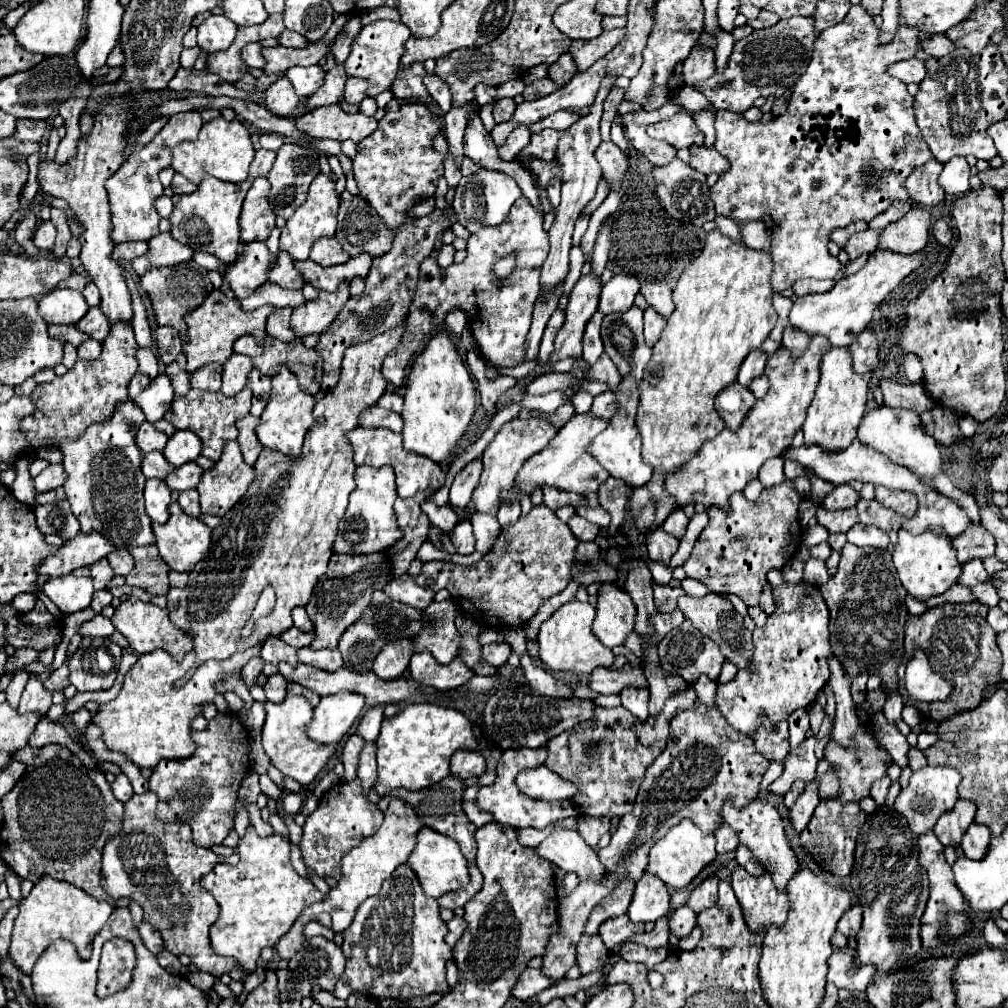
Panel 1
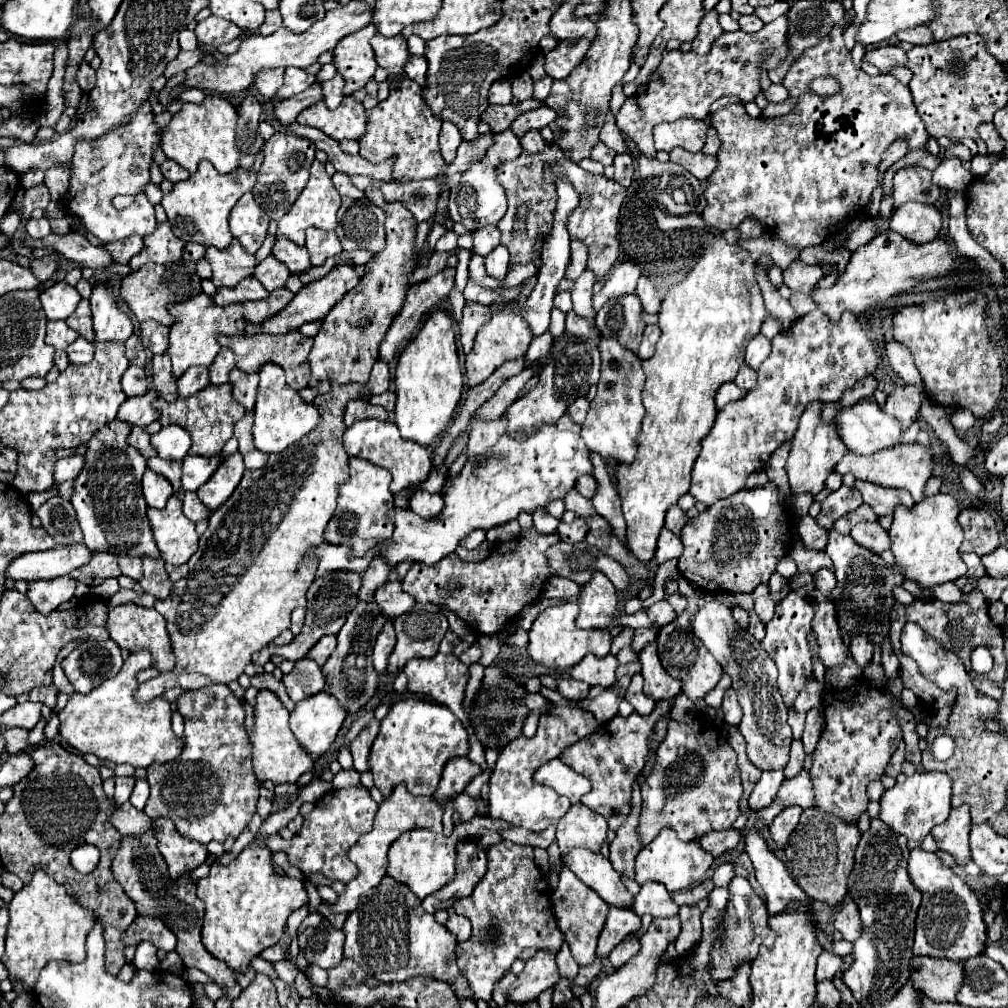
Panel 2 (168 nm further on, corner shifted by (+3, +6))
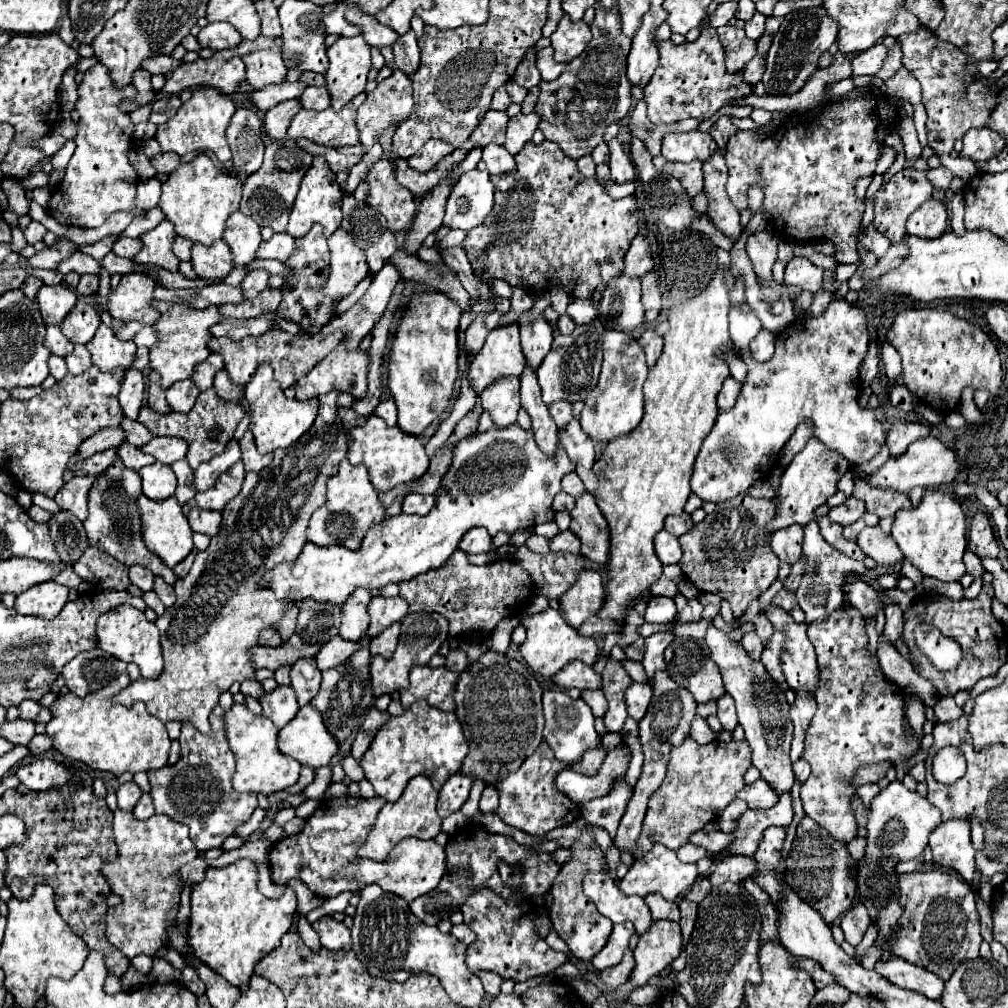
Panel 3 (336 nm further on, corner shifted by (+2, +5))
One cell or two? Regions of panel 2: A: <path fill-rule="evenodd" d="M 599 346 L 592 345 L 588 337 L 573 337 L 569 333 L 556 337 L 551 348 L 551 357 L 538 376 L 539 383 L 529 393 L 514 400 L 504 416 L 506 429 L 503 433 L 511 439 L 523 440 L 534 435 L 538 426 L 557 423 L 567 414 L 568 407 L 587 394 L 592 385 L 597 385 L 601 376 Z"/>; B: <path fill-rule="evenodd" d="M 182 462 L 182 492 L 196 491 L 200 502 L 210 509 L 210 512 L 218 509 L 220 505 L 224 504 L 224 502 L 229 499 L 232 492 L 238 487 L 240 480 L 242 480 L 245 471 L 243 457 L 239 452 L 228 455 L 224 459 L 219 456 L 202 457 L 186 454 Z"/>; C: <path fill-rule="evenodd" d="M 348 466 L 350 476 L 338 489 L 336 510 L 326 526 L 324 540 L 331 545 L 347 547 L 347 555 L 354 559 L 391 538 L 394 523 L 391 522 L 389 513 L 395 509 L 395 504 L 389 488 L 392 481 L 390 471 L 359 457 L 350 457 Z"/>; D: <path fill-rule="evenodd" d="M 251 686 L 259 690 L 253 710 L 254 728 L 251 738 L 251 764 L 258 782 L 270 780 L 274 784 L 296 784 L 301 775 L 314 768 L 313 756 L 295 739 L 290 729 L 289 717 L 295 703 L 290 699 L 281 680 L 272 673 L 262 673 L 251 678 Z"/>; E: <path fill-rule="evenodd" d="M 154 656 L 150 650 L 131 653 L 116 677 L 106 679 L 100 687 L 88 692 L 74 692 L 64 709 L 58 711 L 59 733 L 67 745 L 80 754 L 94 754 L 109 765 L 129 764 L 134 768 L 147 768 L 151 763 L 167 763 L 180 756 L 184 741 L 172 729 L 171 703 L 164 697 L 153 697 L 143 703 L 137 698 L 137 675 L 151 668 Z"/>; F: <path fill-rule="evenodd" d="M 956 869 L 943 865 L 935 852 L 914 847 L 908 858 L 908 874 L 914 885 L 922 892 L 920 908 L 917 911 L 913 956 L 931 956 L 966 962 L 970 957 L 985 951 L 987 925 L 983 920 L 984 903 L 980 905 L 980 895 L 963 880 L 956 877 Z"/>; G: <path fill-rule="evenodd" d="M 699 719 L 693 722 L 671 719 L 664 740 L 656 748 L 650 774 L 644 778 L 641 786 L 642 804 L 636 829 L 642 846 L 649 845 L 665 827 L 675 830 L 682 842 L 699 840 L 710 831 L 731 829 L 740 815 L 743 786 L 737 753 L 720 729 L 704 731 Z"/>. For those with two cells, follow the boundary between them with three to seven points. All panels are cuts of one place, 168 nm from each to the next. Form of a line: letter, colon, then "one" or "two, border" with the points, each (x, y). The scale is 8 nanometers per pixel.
A: one
B: two, border (223, 459), (211, 475), (195, 490)
C: one
D: two, border (259, 690), (271, 690), (290, 711)
E: one
F: one
G: one

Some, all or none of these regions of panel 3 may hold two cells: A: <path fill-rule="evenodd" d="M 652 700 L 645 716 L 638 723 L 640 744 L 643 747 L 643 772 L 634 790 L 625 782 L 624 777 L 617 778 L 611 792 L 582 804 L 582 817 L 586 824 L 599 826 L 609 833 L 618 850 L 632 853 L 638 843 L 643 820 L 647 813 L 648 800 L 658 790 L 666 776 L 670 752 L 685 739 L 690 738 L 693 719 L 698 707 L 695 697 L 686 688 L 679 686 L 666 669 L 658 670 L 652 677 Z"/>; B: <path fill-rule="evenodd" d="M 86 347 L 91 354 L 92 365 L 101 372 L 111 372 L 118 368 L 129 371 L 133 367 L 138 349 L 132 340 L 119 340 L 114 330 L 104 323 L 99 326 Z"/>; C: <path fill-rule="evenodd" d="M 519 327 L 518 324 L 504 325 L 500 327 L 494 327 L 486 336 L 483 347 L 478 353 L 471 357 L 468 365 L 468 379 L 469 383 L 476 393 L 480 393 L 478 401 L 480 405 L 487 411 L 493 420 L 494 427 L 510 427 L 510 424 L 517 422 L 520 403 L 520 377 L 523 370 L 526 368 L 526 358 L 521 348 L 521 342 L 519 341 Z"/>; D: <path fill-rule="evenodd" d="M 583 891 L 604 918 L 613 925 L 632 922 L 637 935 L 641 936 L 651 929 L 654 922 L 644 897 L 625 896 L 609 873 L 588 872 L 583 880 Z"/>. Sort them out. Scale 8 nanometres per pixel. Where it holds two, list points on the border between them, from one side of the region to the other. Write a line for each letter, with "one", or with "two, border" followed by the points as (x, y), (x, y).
A: two, border (632, 790), (623, 815), (613, 840)
B: one
C: two, border (519, 377), (516, 375), (504, 375), (489, 383), (479, 392)
D: one

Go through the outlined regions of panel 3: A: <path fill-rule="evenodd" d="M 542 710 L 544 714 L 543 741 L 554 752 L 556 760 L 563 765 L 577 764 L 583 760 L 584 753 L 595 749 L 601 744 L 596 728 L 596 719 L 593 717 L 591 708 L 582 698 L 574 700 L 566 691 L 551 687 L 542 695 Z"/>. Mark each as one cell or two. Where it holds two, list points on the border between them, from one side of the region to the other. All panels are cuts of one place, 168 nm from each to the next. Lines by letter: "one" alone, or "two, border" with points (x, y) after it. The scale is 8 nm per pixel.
A: one

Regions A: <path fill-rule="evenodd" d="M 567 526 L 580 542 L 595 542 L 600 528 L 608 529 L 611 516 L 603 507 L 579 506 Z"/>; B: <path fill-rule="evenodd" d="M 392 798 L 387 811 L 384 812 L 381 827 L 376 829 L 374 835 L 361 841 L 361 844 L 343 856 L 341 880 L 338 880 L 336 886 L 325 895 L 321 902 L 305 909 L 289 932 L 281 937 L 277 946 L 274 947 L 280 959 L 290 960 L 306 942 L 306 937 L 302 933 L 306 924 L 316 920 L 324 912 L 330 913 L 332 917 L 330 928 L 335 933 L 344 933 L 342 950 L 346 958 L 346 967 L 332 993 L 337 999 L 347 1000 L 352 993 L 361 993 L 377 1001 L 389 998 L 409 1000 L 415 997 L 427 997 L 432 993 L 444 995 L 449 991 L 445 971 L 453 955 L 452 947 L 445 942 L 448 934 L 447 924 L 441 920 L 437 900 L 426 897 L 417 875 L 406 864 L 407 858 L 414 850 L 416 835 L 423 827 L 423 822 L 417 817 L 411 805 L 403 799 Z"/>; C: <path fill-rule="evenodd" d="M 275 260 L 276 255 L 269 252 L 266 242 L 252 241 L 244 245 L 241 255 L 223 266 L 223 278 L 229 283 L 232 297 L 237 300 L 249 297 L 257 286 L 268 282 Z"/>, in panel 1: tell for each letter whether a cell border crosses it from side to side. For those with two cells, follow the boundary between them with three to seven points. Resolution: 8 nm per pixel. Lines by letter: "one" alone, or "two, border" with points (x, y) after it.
A: two, border (575, 514), (579, 514), (600, 527)
B: two, border (405, 864), (402, 863), (381, 884), (377, 894), (370, 895), (359, 906), (344, 932)
C: one

